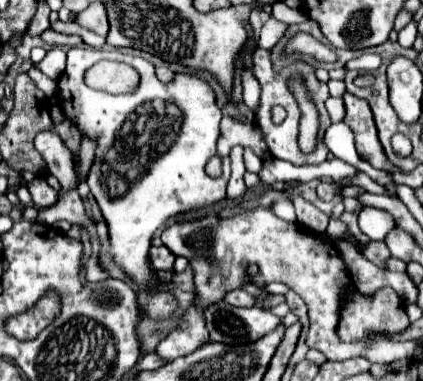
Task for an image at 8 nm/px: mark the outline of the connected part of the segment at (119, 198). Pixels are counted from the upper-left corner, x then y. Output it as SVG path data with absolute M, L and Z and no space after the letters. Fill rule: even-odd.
M81 46L67 52L67 68L57 82L57 100L67 118L83 134L99 140L87 184L109 224L109 240L115 262L135 284L143 288L153 286L155 274L147 266L147 252L155 230L179 212L211 206L225 198L231 176L229 158L223 158L223 174L219 178L209 178L205 174L205 164L217 154L219 122L223 116L215 102L217 98L213 88L207 80L191 72L177 72L171 82L160 82L155 76L153 64L138 55L127 56L117 50L105 52ZM97 60L119 60L133 66L141 74L137 92L115 96L85 86L83 74ZM153 98L161 98L161 102L177 106L181 118L169 120L173 122L171 128L147 134L147 140L143 142L133 138L129 144L129 136L123 132L123 126L131 120L131 114L135 114L145 102L153 102Z

